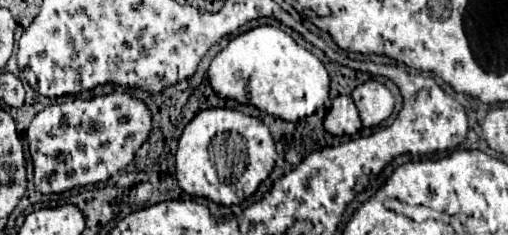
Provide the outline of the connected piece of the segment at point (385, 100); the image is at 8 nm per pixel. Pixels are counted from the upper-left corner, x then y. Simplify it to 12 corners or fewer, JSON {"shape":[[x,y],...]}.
{"shape":[[380,81],[354,89],[364,127],[386,121],[394,95]]}

